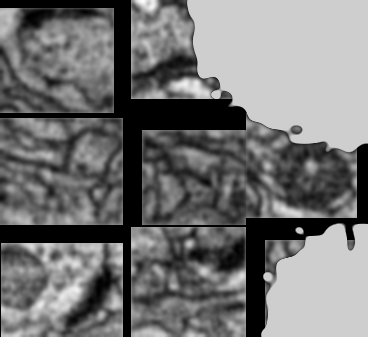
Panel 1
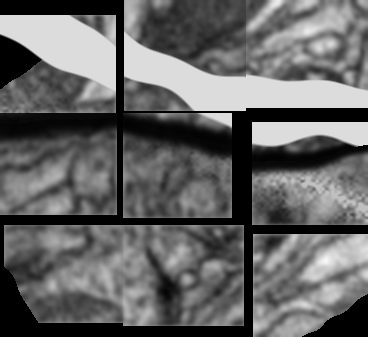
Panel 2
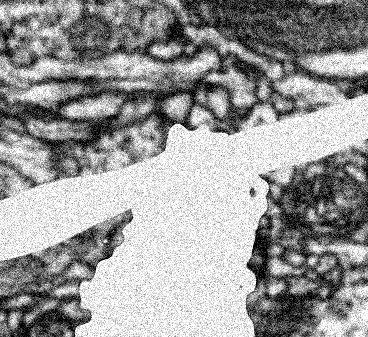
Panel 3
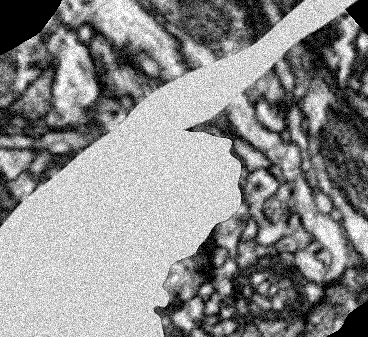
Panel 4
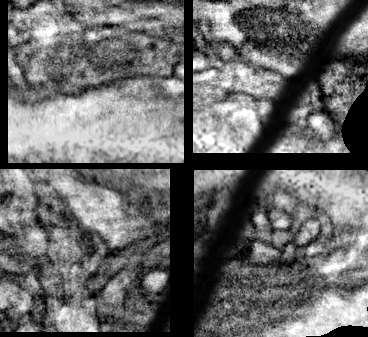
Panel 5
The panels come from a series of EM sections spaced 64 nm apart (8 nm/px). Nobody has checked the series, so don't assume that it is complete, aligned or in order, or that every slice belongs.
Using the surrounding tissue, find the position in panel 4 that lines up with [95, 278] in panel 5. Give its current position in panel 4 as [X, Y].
[24, 138]

